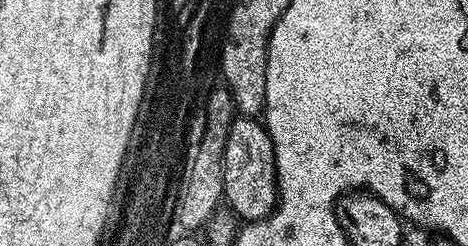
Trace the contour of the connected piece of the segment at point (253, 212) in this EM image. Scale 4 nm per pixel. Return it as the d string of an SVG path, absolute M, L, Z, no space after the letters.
M257 117L234 118L227 133L223 153L224 202L238 220L266 219L277 206L277 170L273 156L273 142L264 122Z

